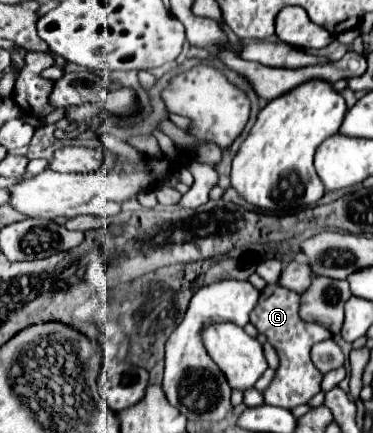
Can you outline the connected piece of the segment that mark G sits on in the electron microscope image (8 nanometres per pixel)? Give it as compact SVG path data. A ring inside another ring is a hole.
M267 285L261 291L259 303L251 315L251 323L277 349L277 355L281 361L279 369L275 373L275 379L271 381L269 389L263 393L265 403L289 409L289 411L299 405L309 403L321 391L323 373L311 361L311 347L315 343L331 339L331 331L327 327L323 327L319 323L307 323L301 319L299 305L301 305L301 295L297 291L285 289L281 285Z

